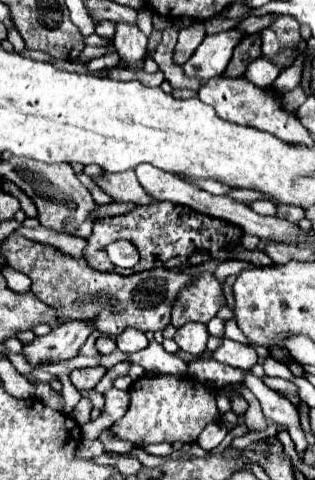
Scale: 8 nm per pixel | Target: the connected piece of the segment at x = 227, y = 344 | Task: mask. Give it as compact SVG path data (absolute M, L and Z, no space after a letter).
M224 339L222 345L212 353L212 359L230 365L230 367L238 367L238 369L252 369L258 361L258 355L252 347L246 347L242 343L234 343L230 339Z

